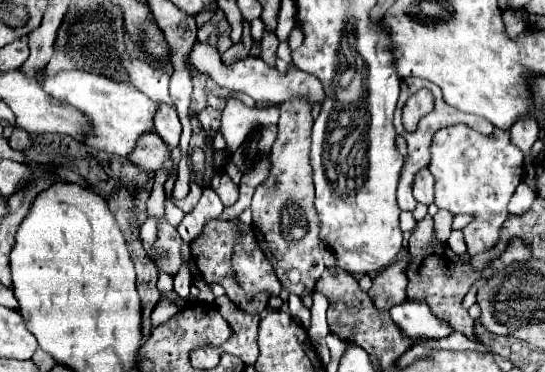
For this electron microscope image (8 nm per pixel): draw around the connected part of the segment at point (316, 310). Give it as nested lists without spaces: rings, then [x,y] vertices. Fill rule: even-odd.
[[[313,293],[313,305],[311,305],[311,325],[307,327],[309,331],[309,339],[313,345],[317,345],[323,337],[329,335],[327,329],[327,319],[325,319],[325,311],[327,311],[327,299],[323,293]]]

